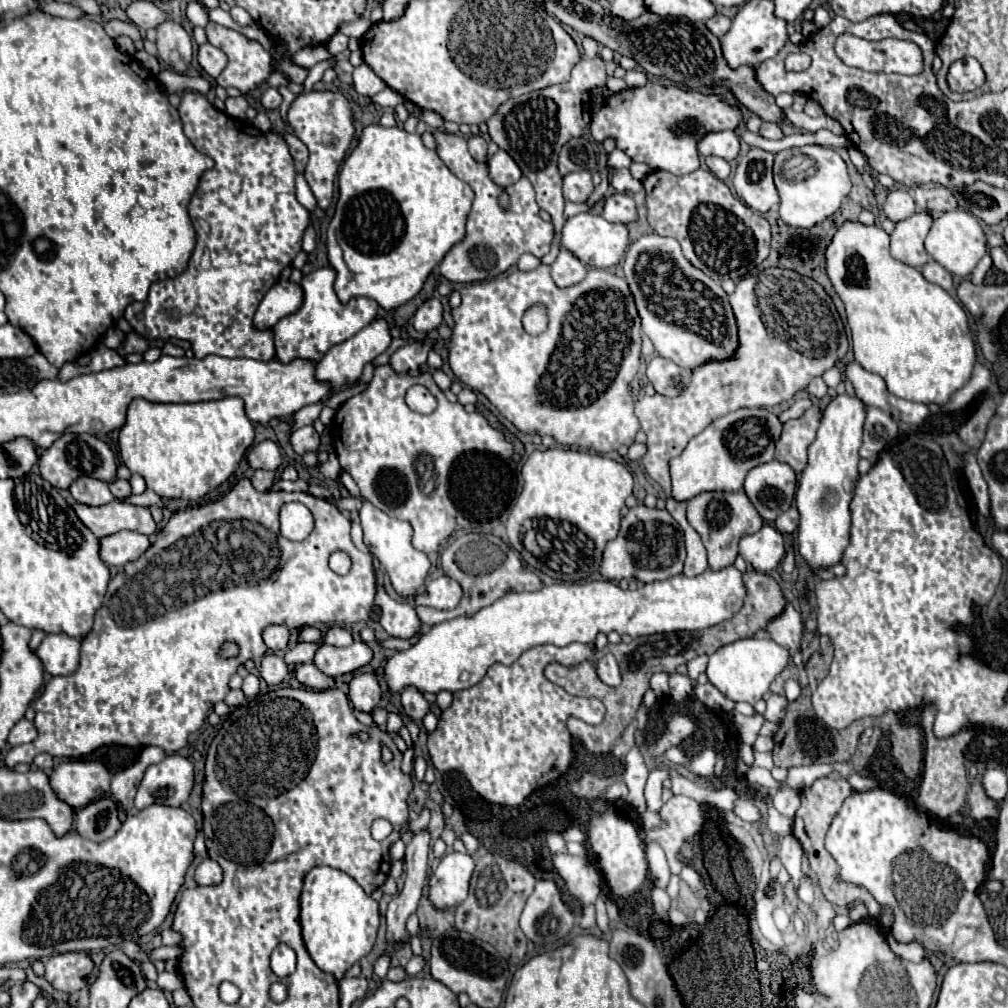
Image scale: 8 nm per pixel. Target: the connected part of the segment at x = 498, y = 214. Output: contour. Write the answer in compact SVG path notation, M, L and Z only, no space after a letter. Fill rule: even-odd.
M434 130L432 136L436 140L436 154L440 156L440 160L450 168L450 172L454 176L468 182L476 194L472 208L468 212L468 218L466 218L466 236L464 236L464 240L454 244L448 250L448 254L442 258L442 262L438 266L440 274L444 278L448 278L450 282L458 282L458 284L482 282L482 280L490 280L498 274L504 274L510 266L514 266L518 262L520 254L524 254L524 252L530 252L538 258L548 254L550 242L554 238L554 228L550 222L544 222L538 216L538 204L534 200L534 188L532 188L530 180L526 176L522 176L512 186L498 186L490 178L488 164L478 162L470 156L462 134L458 136L458 134ZM504 190L512 200L512 206L508 212L498 206L498 196Z

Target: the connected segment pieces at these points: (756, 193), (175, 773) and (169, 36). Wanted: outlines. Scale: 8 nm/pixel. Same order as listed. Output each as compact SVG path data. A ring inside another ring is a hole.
M750 148L738 160L734 174L736 194L756 212L768 212L778 206L778 192L772 180L774 154L762 148Z
M170 754L160 764L154 764L146 770L138 786L134 804L138 810L150 804L180 806L188 800L192 784L194 784L192 762L180 754Z
M174 20L158 24L158 56L176 72L186 72L192 60L192 40L188 32Z

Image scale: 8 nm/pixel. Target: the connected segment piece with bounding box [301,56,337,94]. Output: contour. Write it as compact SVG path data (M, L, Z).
M333 56L330 60L319 62L314 65L309 71L308 78L306 78L303 83L304 90L301 92L301 94L311 91L314 85L322 79L324 72L329 68L333 68L336 65L336 62L336 57Z

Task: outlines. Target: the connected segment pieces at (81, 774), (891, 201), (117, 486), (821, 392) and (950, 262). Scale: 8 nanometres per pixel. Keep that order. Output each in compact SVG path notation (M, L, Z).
M62 762L52 770L48 780L56 796L72 808L82 808L110 792L110 772L100 762Z
M892 188L886 196L884 202L884 214L886 218L890 218L892 222L900 222L904 218L908 218L910 214L914 214L916 206L912 200L912 194L906 188Z
M116 478L116 480L108 482L108 488L110 488L110 492L112 492L116 498L126 498L126 496L130 496L130 484L128 484L128 480Z
M818 376L818 378L814 378L808 386L806 386L806 392L810 394L810 396L814 396L814 398L824 398L826 396L826 390L828 390L828 386L824 384L824 380Z
M952 210L934 218L934 224L926 236L926 250L936 262L946 266L946 270L966 278L972 274L980 258L986 254L986 236L978 218L964 210Z

